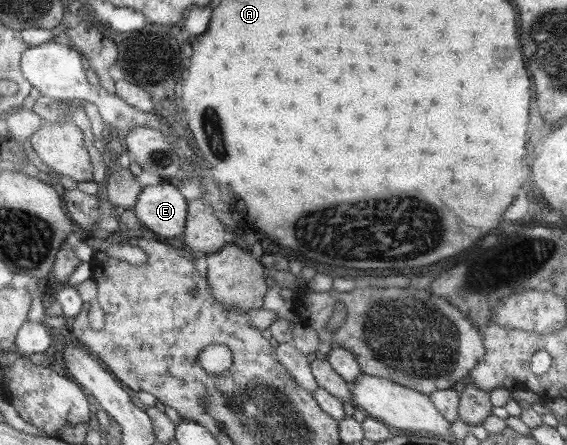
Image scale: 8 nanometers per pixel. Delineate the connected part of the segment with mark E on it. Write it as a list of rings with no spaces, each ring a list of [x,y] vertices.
[[[162,182],[144,187],[132,211],[138,223],[144,223],[153,233],[172,238],[185,232],[189,205],[180,186]]]

